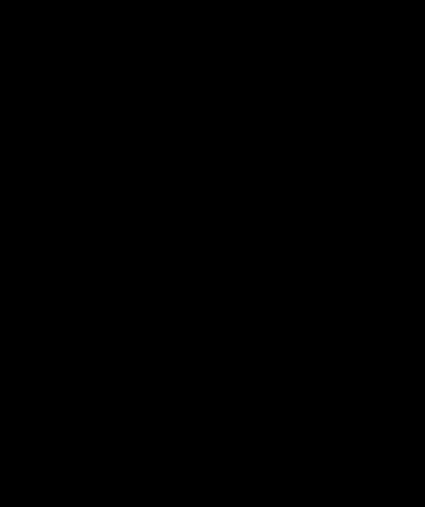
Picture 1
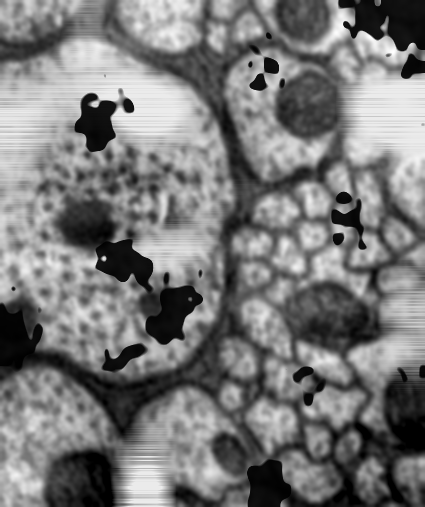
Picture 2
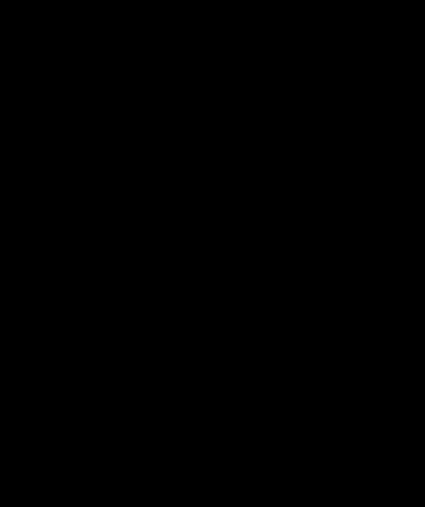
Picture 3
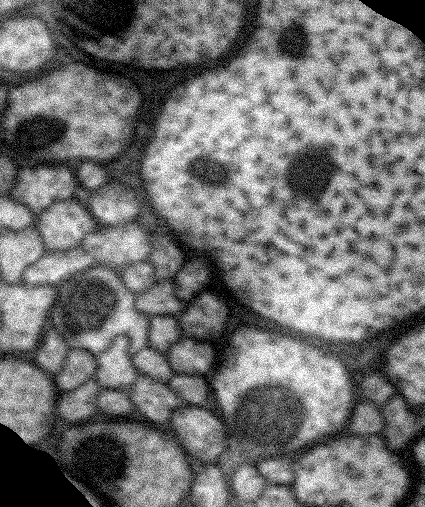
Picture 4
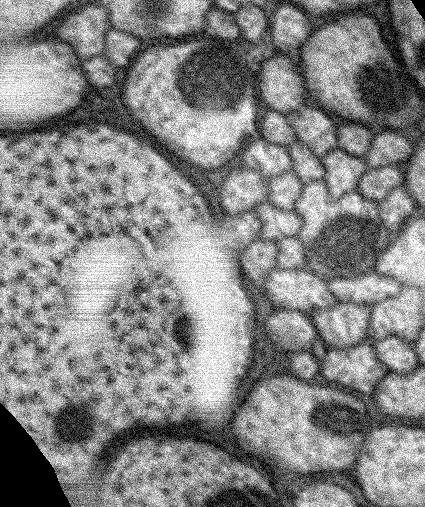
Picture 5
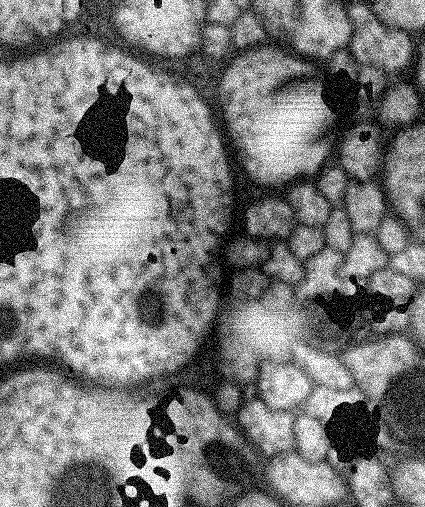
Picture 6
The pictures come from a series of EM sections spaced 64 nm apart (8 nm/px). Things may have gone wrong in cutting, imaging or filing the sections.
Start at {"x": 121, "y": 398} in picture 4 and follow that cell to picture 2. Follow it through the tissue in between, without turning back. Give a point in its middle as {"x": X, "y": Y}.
{"x": 398, "y": 233}

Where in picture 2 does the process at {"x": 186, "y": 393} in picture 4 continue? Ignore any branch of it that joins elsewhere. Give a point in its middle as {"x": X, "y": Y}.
{"x": 339, "y": 175}

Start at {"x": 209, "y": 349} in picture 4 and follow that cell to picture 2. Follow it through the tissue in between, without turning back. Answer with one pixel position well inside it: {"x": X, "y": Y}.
{"x": 317, "y": 199}

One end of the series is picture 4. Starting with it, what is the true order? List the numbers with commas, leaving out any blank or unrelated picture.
4, 6, 5, 2

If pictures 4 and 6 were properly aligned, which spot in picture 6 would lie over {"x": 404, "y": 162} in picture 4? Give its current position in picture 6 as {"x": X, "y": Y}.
{"x": 22, "y": 161}

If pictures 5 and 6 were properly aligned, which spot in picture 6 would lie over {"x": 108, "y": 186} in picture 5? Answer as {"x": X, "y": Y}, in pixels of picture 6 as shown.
{"x": 162, "y": 140}

